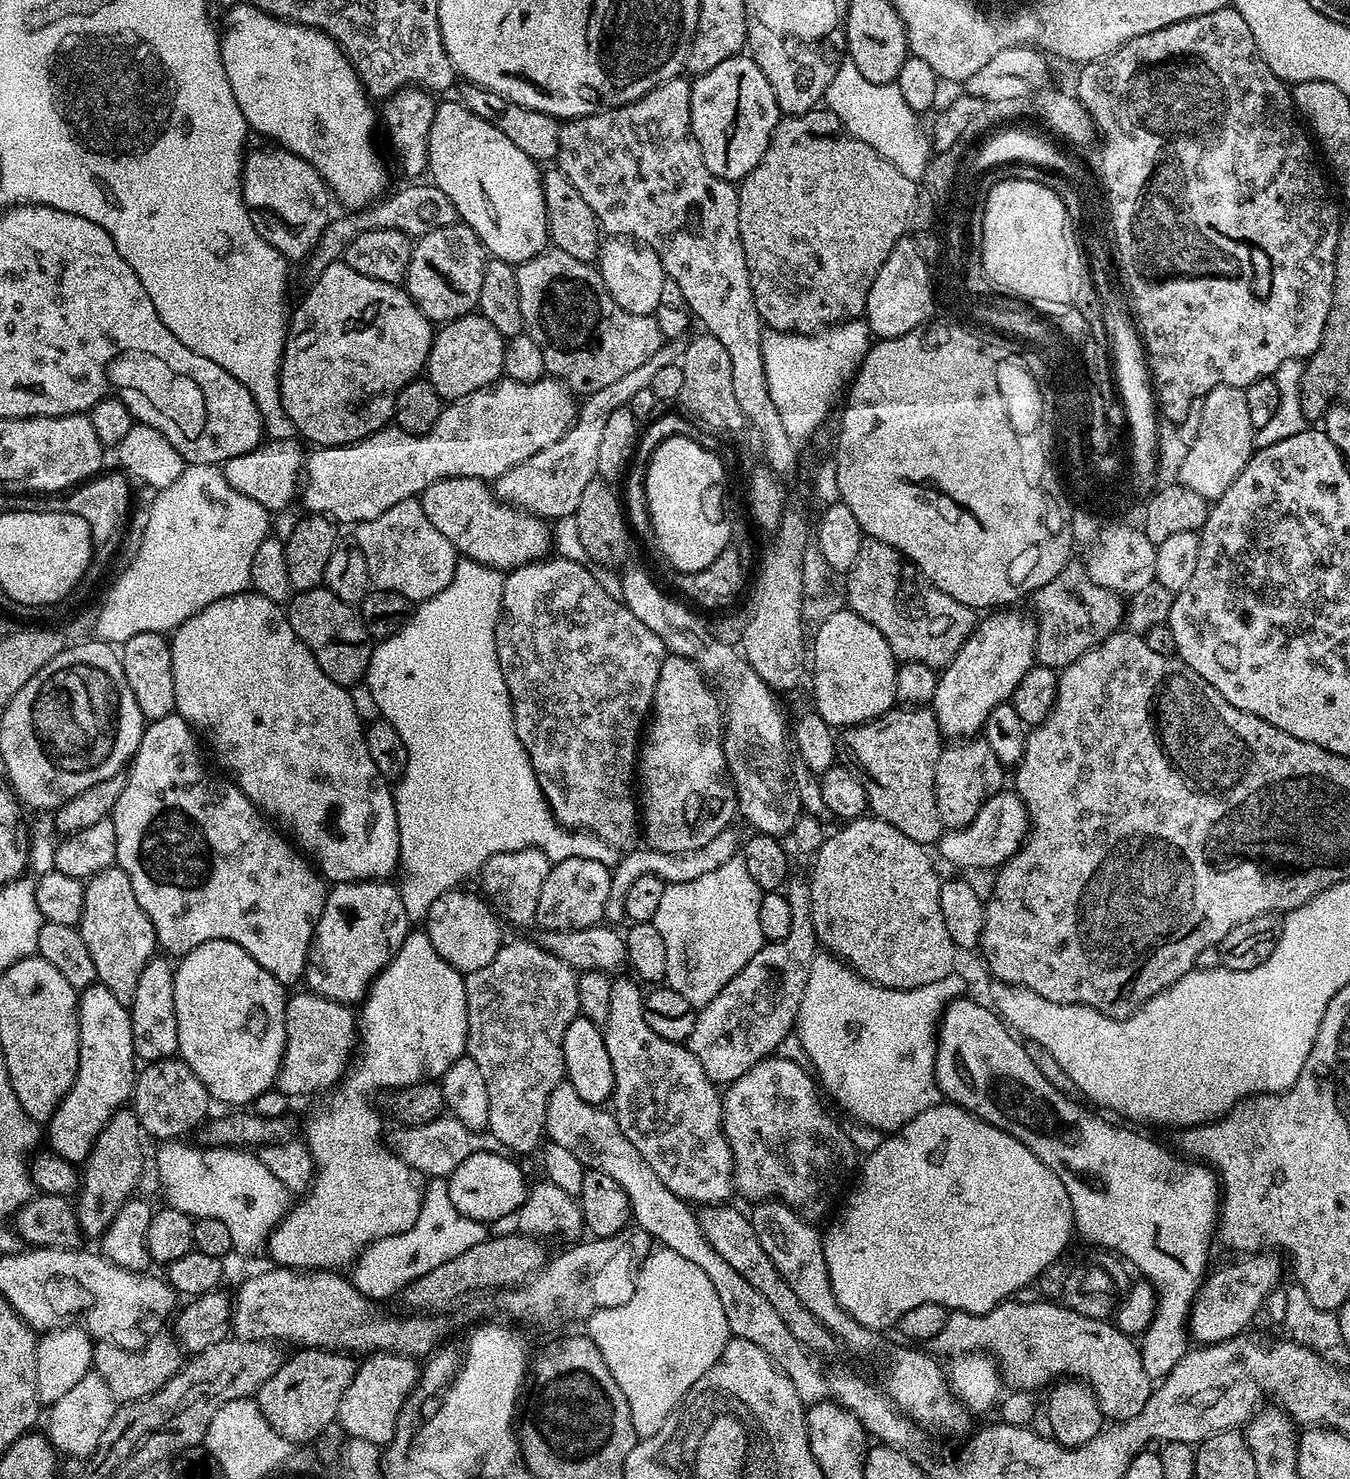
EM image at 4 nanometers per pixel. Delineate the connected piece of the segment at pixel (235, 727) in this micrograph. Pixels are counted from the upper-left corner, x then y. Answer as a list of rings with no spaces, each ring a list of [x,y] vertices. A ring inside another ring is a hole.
[[[254,590],[239,592],[233,596],[218,598],[218,602],[210,602],[210,606],[206,606],[198,614],[191,616],[171,633],[170,643],[172,645],[176,712],[203,739],[204,736],[208,739],[208,744],[216,751],[217,758],[232,771],[231,779],[252,799],[253,804],[264,813],[265,817],[275,821],[315,861],[318,871],[325,881],[332,884],[349,884],[355,880],[388,880],[391,872],[397,871],[400,863],[396,798],[393,789],[390,787],[388,779],[378,770],[378,766],[374,766],[374,758],[370,758],[370,750],[366,750],[366,738],[364,737],[366,724],[361,720],[358,710],[354,710],[351,691],[345,685],[334,682],[324,673],[322,666],[318,666],[314,654],[310,654],[310,650],[298,638],[298,634],[294,634],[288,621],[287,611],[281,605],[276,604],[270,598],[260,596]]]

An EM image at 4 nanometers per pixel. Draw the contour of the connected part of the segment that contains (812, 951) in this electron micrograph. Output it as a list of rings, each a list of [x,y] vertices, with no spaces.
[[[793,875],[789,879],[786,895],[794,914],[790,934],[786,934],[784,940],[765,943],[758,954],[722,986],[717,996],[710,998],[710,1002],[696,1013],[694,1030],[689,1034],[686,1046],[717,1086],[727,1086],[742,1078],[746,1070],[759,1060],[767,1060],[787,1036],[793,1035],[806,978],[810,978],[810,966],[818,954],[808,886],[805,877],[803,880]]]

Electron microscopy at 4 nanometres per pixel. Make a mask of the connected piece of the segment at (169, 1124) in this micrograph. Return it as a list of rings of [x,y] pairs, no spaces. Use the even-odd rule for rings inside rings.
[[[179,1058],[154,1060],[145,1063],[136,1077],[136,1088],[132,1092],[130,1107],[138,1122],[142,1122],[145,1133],[156,1142],[176,1142],[187,1132],[195,1133],[209,1119],[210,1097],[206,1086],[198,1082],[198,1074]]]

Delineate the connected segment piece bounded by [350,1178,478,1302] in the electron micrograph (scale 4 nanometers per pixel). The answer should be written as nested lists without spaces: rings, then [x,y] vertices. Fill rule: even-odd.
[[[429,1179],[424,1188],[424,1201],[420,1203],[418,1222],[402,1234],[376,1240],[363,1249],[354,1261],[350,1280],[372,1302],[379,1302],[387,1296],[395,1297],[413,1280],[422,1278],[422,1274],[430,1274],[434,1266],[442,1266],[442,1262],[450,1262],[450,1258],[458,1258],[462,1250],[474,1246],[476,1228],[477,1221],[463,1216],[454,1202],[450,1202],[447,1179]]]

